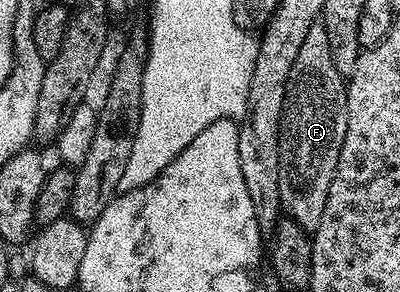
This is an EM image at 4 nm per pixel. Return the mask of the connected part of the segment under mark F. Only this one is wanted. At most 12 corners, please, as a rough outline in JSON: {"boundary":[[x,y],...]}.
{"boundary":[[323,21],[286,84],[280,208],[322,220],[348,127]]}

